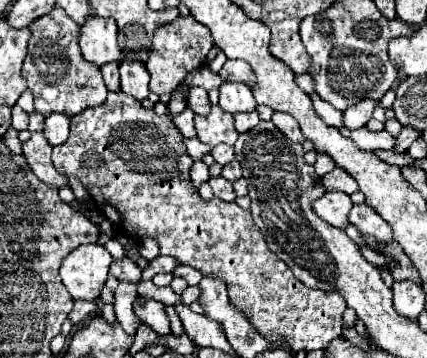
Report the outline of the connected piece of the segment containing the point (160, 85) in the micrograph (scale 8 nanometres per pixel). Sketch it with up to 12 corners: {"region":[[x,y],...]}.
{"region":[[192,16],[154,32],[150,92],[170,94],[212,48]]}

